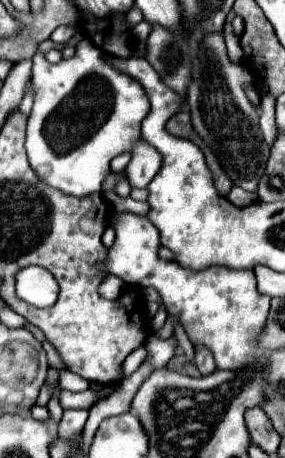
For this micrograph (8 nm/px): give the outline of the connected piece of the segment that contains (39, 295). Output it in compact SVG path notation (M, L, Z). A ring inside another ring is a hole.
M26 266L16 274L16 296L26 304L48 308L56 303L58 295L58 282L48 270Z

